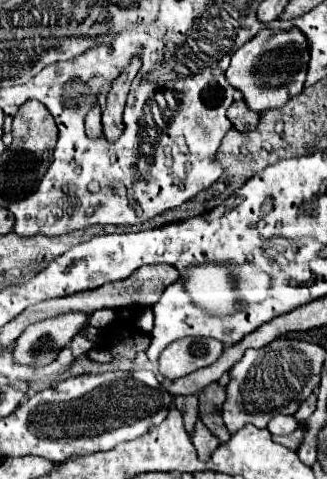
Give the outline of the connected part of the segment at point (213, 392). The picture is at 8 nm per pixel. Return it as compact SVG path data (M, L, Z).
M217 382L207 386L199 392L199 418L201 422L211 430L213 436L217 436L221 442L227 442L231 434L227 432L223 418L221 418L221 406L225 402L225 388Z

